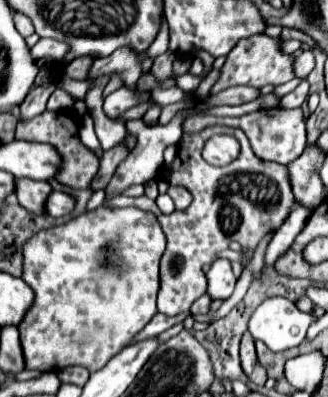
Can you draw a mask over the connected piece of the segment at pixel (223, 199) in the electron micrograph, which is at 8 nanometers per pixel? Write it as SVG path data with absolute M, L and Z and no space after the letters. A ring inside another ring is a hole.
M207 126L199 134L183 134L175 160L163 166L161 176L167 180L167 184L181 184L193 194L193 202L187 210L175 210L171 216L165 216L147 196L117 196L113 202L109 202L109 208L135 206L153 212L159 218L167 236L167 250L161 258L161 288L157 308L167 316L177 316L189 312L191 304L205 294L207 278L203 274L203 266L211 264L215 254L225 250L233 240L255 250L265 234L279 228L287 220L289 212L295 208L295 196L287 178L287 166L259 160L251 152L245 132L231 126ZM215 134L231 134L241 142L241 154L229 166L217 168L201 158L203 144Z

